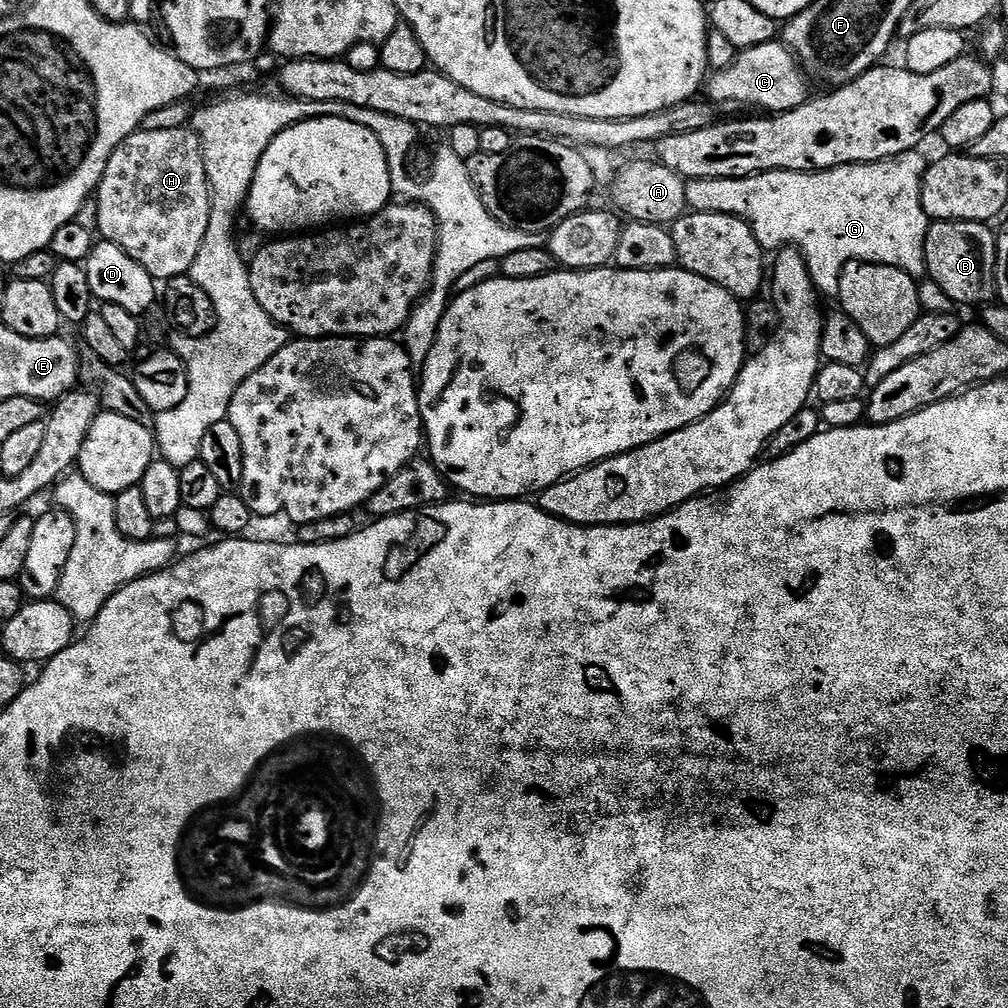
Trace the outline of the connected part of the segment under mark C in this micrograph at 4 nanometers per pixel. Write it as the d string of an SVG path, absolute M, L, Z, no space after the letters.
M775 39L762 46L743 49L730 66L713 71L706 80L706 96L717 106L749 104L752 108L760 108L756 110L779 114L794 110L810 99L808 84L809 77L800 67L796 55L788 49L787 44Z

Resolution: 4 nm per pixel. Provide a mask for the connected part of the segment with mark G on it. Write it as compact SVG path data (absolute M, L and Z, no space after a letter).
M913 150L903 152L897 156L891 156L888 160L879 160L869 164L843 164L837 168L831 168L825 172L760 172L756 176L747 176L737 180L689 180L686 183L686 202L688 208L694 212L717 212L718 214L730 214L731 216L740 216L752 225L754 234L758 238L761 248L765 250L779 250L785 246L800 249L804 255L806 266L810 270L810 278L816 284L816 291L821 297L832 298L839 297L840 294L840 275L842 270L851 260L858 260L866 264L885 264L901 268L903 272L909 272L914 278L920 278L926 272L926 234L930 217L924 212L922 206L922 182L925 174L928 173L929 161L924 160L923 151Z

